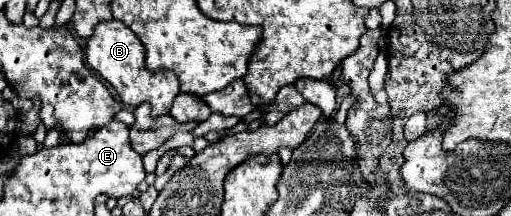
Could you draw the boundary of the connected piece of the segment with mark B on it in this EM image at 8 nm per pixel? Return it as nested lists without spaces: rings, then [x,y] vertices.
[[[117,19],[103,21],[101,25],[97,25],[95,33],[87,41],[85,55],[87,55],[87,63],[115,87],[117,95],[125,105],[137,107],[141,103],[149,103],[151,115],[155,119],[169,113],[171,103],[179,93],[179,81],[173,71],[153,73],[145,67],[145,47],[127,25],[123,25]]]

